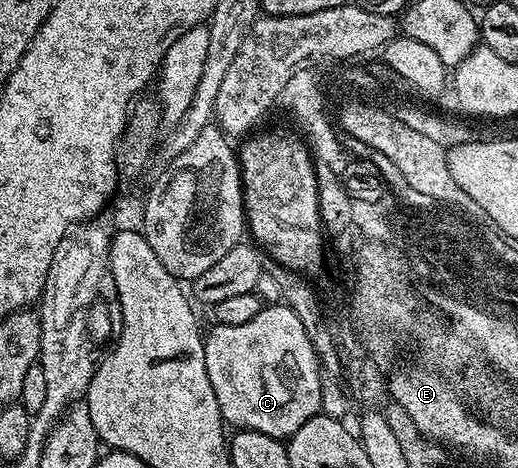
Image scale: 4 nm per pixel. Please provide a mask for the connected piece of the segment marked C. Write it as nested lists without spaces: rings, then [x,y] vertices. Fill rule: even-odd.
[[[266,304],[247,323],[214,324],[213,330],[204,334],[207,379],[211,379],[226,426],[288,439],[321,413],[323,368],[312,349],[306,322],[291,306]]]

